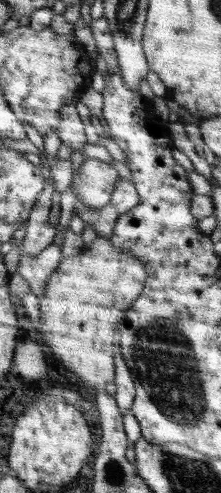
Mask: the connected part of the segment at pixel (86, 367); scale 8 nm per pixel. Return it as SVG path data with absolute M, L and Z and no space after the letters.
M97 237L89 248L83 249L78 256L73 256L73 258L61 258L59 261L59 267L55 269L54 273L48 277L46 285L44 288L44 297L39 300L39 327L38 329L42 334L46 334L45 347L47 350L52 351L52 353L61 361L65 367L71 372L74 372L79 378L81 378L87 385L94 387L97 390L103 390L107 382L114 382L114 350L115 343L118 339L118 329L121 322L122 314L128 310L128 308L133 304L133 301L140 295L143 290L145 279L147 278L147 273L145 271L145 263L139 261L135 255L131 253L125 253L117 247L113 247L113 243L109 238Z

